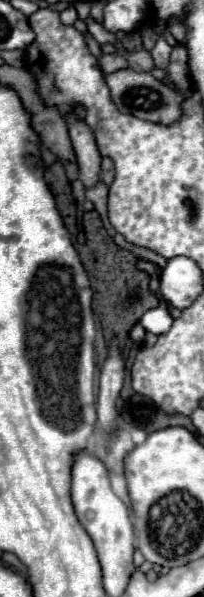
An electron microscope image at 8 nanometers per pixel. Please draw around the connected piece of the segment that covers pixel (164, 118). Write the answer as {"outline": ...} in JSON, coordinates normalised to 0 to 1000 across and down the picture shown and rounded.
{"outline":[[[598,116],[569,122],[520,126],[520,139],[539,146],[539,162],[549,173],[578,179],[588,189],[657,193],[706,203],[755,203],[755,206],[853,206],[882,196],[882,173],[902,169],[892,159],[873,159],[853,149],[804,142],[794,136],[755,132],[745,122],[667,122],[647,116]]]}

